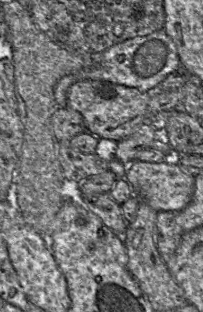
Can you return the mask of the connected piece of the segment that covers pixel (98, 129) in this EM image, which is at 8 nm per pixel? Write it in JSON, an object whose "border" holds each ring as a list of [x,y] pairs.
{"border":[[[83,79],[72,84],[67,92],[68,108],[79,112],[86,131],[97,138],[119,142],[148,120],[148,103],[151,93],[103,80]]]}

